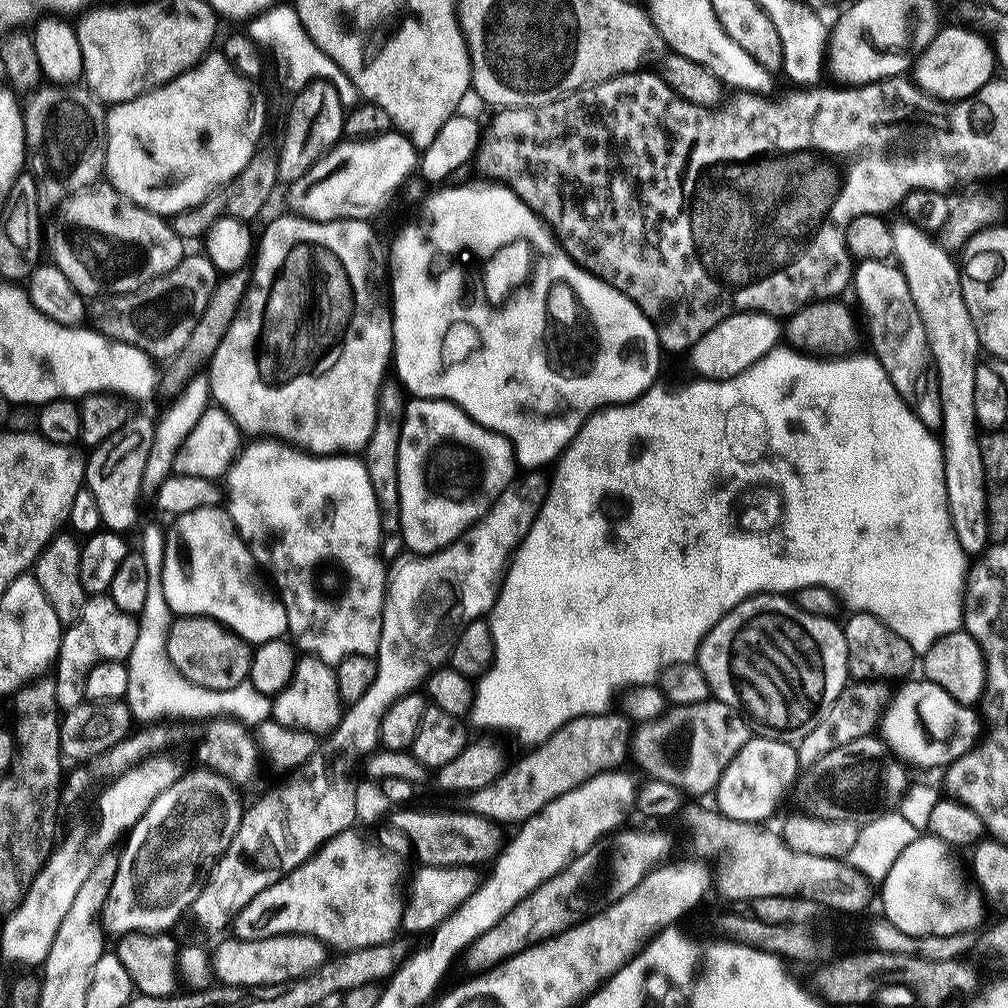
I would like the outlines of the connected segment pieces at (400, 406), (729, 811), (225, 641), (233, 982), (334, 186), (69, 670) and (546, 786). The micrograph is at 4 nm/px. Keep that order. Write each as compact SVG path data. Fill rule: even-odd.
M385 382L380 385L380 394L376 398L376 425L374 434L370 434L370 442L364 448L362 459L366 466L366 474L370 474L370 486L374 486L374 494L380 507L380 527L383 539L380 541L380 555L391 562L405 551L404 539L400 536L400 495L398 494L398 434L400 419L406 403L405 393L399 383Z
M753 735L738 750L738 754L726 766L722 778L716 783L714 797L719 815L728 817L729 820L741 820L747 824L760 824L776 812L784 792L792 788L796 775L800 772L801 757L797 749L791 744L781 740L771 740L765 736Z
M181 616L173 619L166 650L170 662L174 662L178 671L187 680L206 690L230 690L248 680L253 654L248 641L206 616Z
M282 934L261 940L240 940L228 938L211 953L212 970L215 979L229 988L259 990L261 986L290 984L321 968L329 959L329 949L313 936Z
M398 131L383 132L369 140L341 139L302 178L287 185L288 204L297 216L308 220L371 221L388 199L418 168L418 150Z
M107 594L89 595L85 599L82 614L63 629L60 638L60 653L54 661L57 709L77 708L85 703L86 674L90 674L90 670L94 670L94 666L103 660L127 661L137 638L138 620L133 613L118 610L112 597Z
M616 710L600 716L579 716L566 722L548 740L537 745L516 765L505 767L494 782L467 797L467 807L497 825L519 826L542 810L551 800L582 786L590 778L619 768L632 747L633 721Z

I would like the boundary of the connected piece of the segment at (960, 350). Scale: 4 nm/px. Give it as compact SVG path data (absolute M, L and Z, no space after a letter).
M908 219L898 220L892 224L892 256L906 278L906 286L910 286L910 298L914 298L918 314L922 314L922 326L926 326L932 361L936 363L938 394L942 402L944 502L950 510L958 546L965 557L976 558L990 544L986 470L980 457L980 436L974 414L974 370L982 360L978 330L974 330L970 310L966 310L966 298L962 298L960 264L952 261L951 254L936 241L939 239L923 232Z

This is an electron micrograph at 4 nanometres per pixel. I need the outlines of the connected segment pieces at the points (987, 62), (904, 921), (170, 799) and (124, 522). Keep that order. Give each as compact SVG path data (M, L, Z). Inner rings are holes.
M941 27L930 46L914 60L914 83L916 87L935 96L937 100L964 100L997 75L998 57L987 35L971 27Z
M931 834L917 835L915 840L894 858L894 866L890 866L890 874L879 885L878 900L884 907L883 919L889 920L902 934L911 936L952 935L962 934L963 931L974 931L981 927L984 920L984 900L975 883L966 875L966 868L959 864L954 857L952 845L942 842L942 838Z
M196 771L200 772L181 775L174 786L162 790L162 794L150 802L150 810L138 818L123 841L118 852L118 868L109 893L106 894L102 913L102 927L109 937L121 938L133 932L164 934L172 930L179 922L180 915L191 909L192 903L208 883L212 867L230 846L242 815L242 803L236 797L237 789L213 772Z
M129 415L128 421L118 430L114 430L110 438L106 438L87 453L84 482L88 492L94 494L94 502L98 502L100 522L107 531L128 534L132 527L137 527L146 458L150 458L155 429L153 417Z

